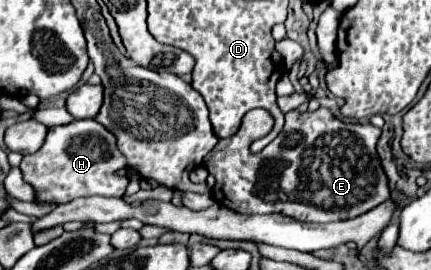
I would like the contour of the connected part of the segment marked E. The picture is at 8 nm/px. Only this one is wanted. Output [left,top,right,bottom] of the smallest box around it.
[206,108,390,222]

